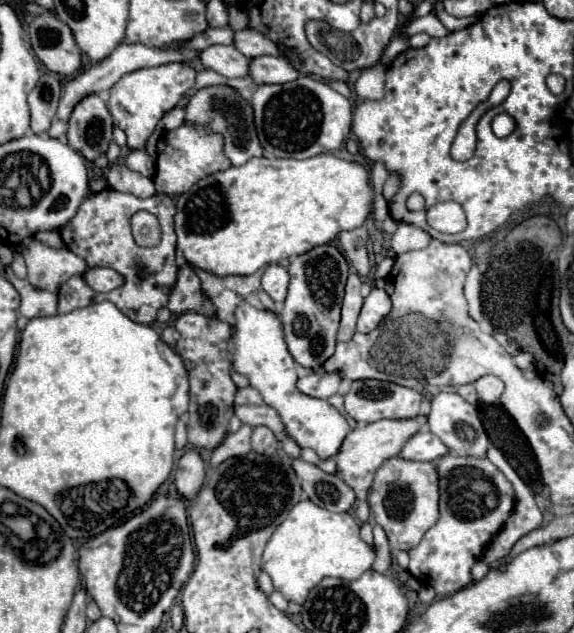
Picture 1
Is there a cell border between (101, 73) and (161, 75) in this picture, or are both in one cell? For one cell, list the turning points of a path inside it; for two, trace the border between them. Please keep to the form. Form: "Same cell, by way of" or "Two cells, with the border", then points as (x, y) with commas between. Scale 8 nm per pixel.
Two cells, with the border (106, 94), (110, 92), (111, 87), (123, 75), (137, 71), (137, 69), (156, 67), (157, 65), (179, 61), (188, 62)

